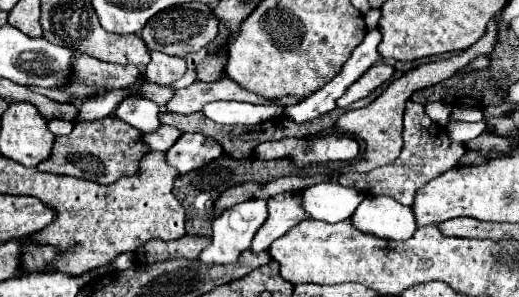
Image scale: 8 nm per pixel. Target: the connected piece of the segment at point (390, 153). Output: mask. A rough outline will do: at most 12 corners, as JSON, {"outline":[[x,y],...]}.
{"outline":[[495,18],[463,54],[403,74],[335,128],[365,140],[365,154],[341,168],[369,172],[399,158],[403,108],[415,90],[489,56]]}

